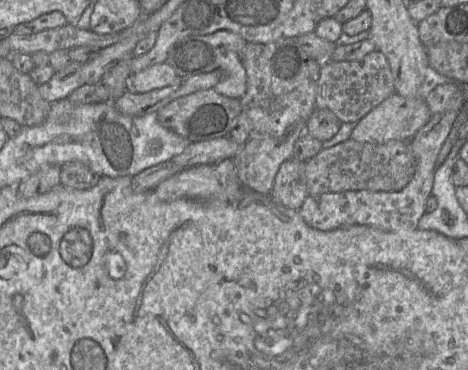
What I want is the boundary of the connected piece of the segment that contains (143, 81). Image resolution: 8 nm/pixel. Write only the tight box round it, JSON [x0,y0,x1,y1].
[128,63,178,93]

